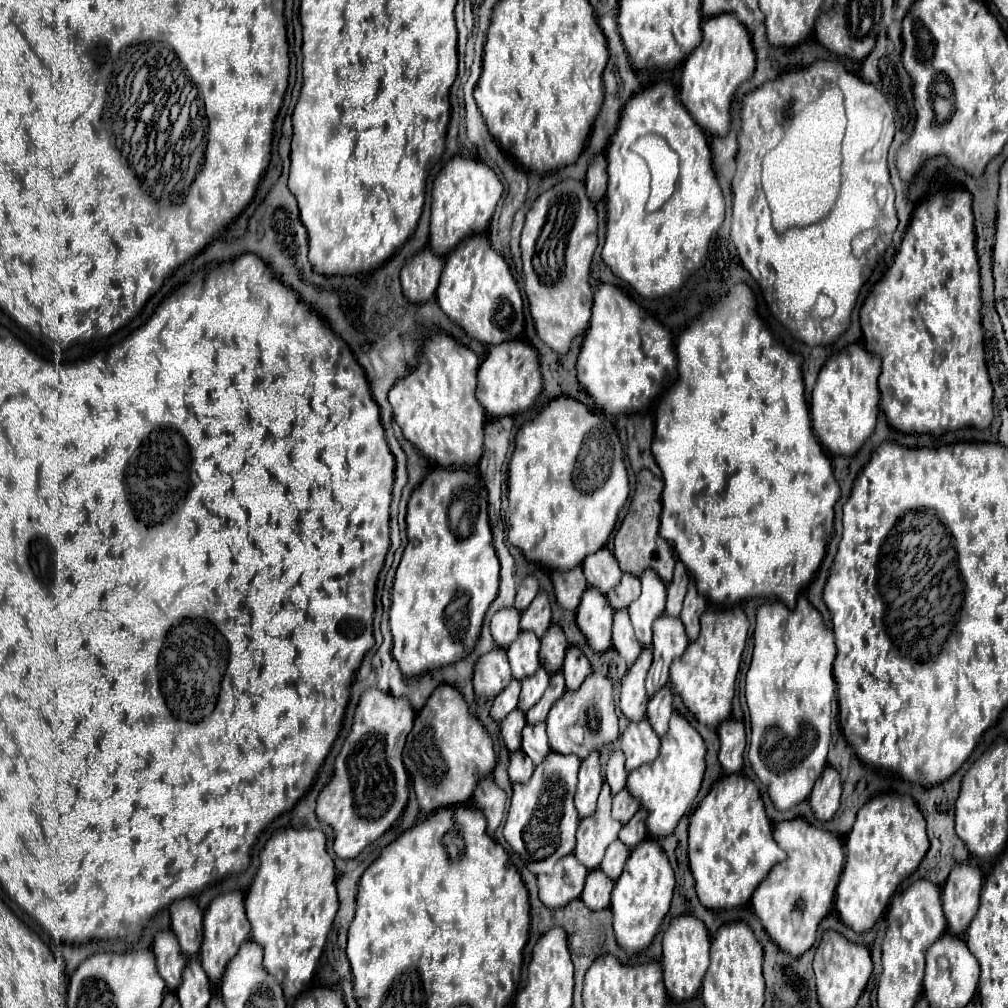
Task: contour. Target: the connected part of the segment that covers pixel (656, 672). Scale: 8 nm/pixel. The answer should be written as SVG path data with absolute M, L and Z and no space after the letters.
M662 614L654 622L654 640L652 640L654 660L646 680L648 696L658 692L668 682L668 668L674 658L680 658L684 654L686 646L688 646L688 638L680 618Z

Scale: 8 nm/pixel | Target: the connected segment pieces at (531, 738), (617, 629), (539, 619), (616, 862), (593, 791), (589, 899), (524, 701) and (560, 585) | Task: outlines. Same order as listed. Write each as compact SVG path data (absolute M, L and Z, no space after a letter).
M538 722L534 726L526 726L522 732L522 750L532 758L534 764L540 764L544 756L550 752L548 736L546 736L546 724Z
M616 610L614 612L614 626L612 626L612 646L614 650L628 662L632 664L638 658L638 652L642 650L640 642L634 636L634 628L630 624L628 612L626 610Z
M538 592L538 596L532 600L530 608L526 608L526 612L522 612L520 628L530 630L538 638L542 638L542 634L546 632L548 626L550 626L550 600L548 600L546 592Z
M616 840L616 842L612 842L612 844L606 848L606 854L604 854L604 860L602 860L600 868L602 868L612 880L618 880L620 874L622 874L622 870L624 870L624 864L626 864L626 860L628 860L628 854L630 854L630 850L628 850L620 840Z
M590 752L590 756L586 760L582 760L580 774L578 774L576 808L578 808L580 818L586 818L586 816L590 816L590 812L594 812L602 782L604 782L604 778L600 772L600 756L598 756L598 752Z
M598 868L598 870L588 872L586 886L580 898L590 910L604 910L610 904L612 888L614 888L614 882Z
M538 668L538 672L534 676L528 676L524 678L520 684L522 684L522 690L520 690L520 702L518 702L518 708L522 712L530 710L540 698L542 698L542 692L546 690L546 684L550 680L550 674L544 670L544 668Z
M576 566L572 570L560 572L554 570L552 572L552 584L554 584L554 592L556 592L556 600L562 608L566 610L576 610L582 598L586 584L586 578L582 576L582 568Z

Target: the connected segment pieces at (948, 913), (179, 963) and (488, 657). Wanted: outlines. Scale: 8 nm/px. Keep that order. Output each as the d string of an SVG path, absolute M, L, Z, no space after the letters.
M962 862L956 864L942 886L942 904L948 930L956 936L968 930L970 920L978 908L978 896L982 888L982 874L978 866Z
M156 932L152 940L152 952L156 956L156 966L162 980L166 982L166 988L174 992L182 982L182 968L186 964L186 956L182 954L174 932Z
M494 648L480 656L474 666L474 692L478 698L494 698L512 680L510 662L504 648Z

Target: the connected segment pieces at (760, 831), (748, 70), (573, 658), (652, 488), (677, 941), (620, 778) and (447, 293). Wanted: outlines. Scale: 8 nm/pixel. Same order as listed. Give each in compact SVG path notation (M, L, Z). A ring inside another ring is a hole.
M730 774L716 780L690 816L688 826L688 860L700 904L708 910L746 904L770 868L784 858L786 854L772 838L772 822L764 812L756 784L744 774Z
M718 14L702 24L702 42L688 54L682 70L680 100L692 114L694 122L712 136L726 136L730 118L730 100L736 88L754 74L756 56L748 30L736 14Z
M570 646L566 650L566 658L562 666L562 674L566 678L566 690L578 690L590 672L592 672L590 662L582 654L582 650L578 646Z
M642 470L638 474L634 498L630 502L626 518L620 524L614 538L614 556L622 572L640 576L644 570L650 568L662 578L664 584L670 584L670 576L674 572L674 550L670 542L660 536L660 514L662 514L660 492L662 492L662 480L656 478L650 470Z
M682 914L672 918L668 930L662 938L662 968L664 968L664 986L668 994L676 1000L690 1000L700 990L702 976L708 968L708 948L710 948L710 936L706 926L690 916Z
M614 750L608 754L604 770L606 770L606 782L610 782L612 794L620 792L626 786L626 776L628 776L624 770L624 756L620 750Z
M486 234L468 236L446 256L442 278L436 290L436 302L452 322L460 324L468 336L486 346L514 340L522 334L524 314L520 290L506 260L490 246Z

